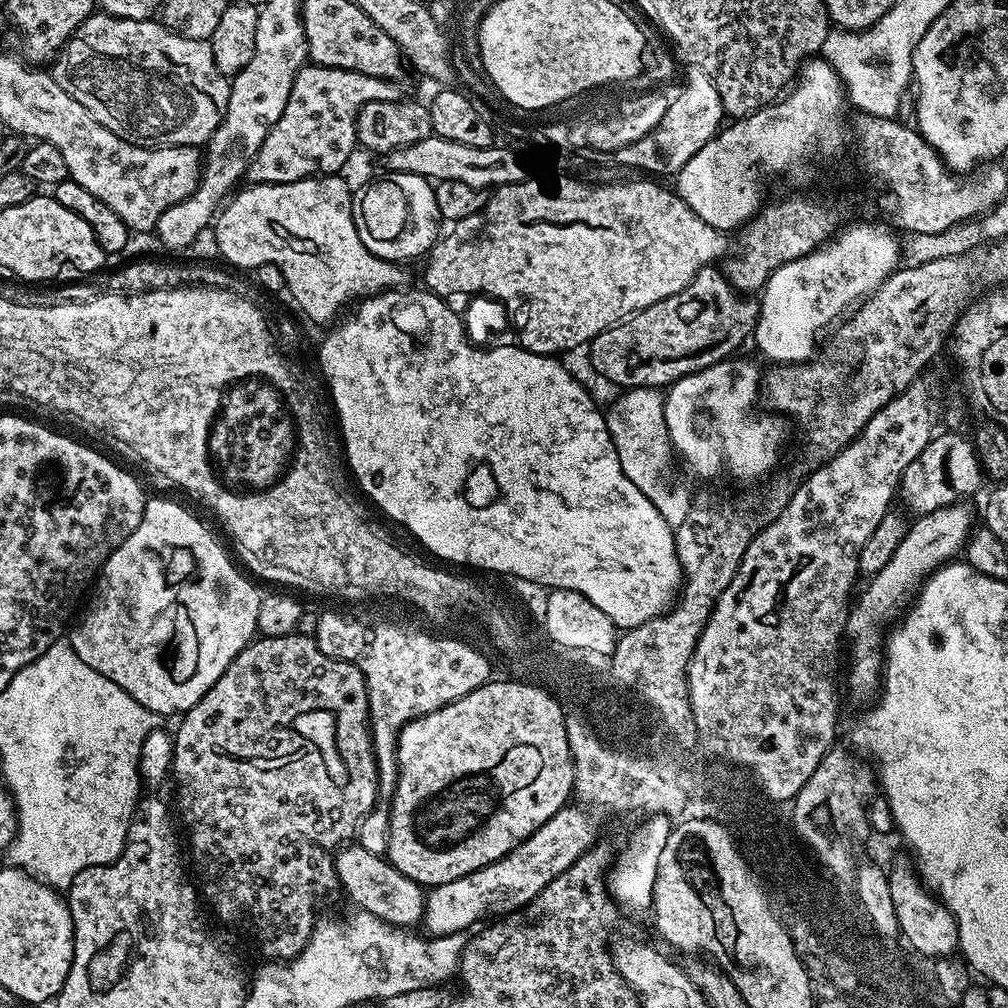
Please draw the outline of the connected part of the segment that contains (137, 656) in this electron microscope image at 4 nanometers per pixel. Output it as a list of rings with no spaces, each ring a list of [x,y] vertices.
[[[145,499],[142,522],[108,555],[99,584],[96,601],[89,606],[84,621],[72,636],[70,632],[74,654],[160,718],[191,710],[257,635],[261,593],[232,565],[215,534],[194,513],[172,500]]]

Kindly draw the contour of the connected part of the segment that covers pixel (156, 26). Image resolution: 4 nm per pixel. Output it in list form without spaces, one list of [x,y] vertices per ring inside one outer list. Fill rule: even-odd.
[[[101,10],[84,19],[82,26],[77,28],[73,36],[68,39],[67,44],[64,45],[60,55],[56,57],[50,71],[58,82],[58,86],[62,86],[62,90],[66,90],[66,94],[70,94],[70,98],[74,98],[74,102],[82,102],[82,106],[86,106],[88,113],[98,122],[102,122],[102,126],[106,126],[106,130],[118,134],[118,138],[122,138],[126,142],[145,146],[151,145],[153,142],[160,146],[207,145],[208,139],[212,137],[212,132],[218,130],[218,126],[226,114],[226,106],[232,89],[229,77],[224,76],[222,70],[218,70],[218,66],[214,62],[214,54],[209,41],[186,38],[182,34],[171,32],[165,24],[160,23],[159,19],[156,18],[131,20],[130,18],[110,16]]]

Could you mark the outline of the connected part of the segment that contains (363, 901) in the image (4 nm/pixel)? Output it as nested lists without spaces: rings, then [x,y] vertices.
[[[354,842],[341,847],[335,857],[337,883],[356,904],[355,907],[382,918],[393,927],[412,928],[423,921],[426,899],[423,887],[406,878],[383,855],[371,854]]]

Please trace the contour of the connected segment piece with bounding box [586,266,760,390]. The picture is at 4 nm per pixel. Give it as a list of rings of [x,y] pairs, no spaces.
[[[709,266],[707,268],[701,268],[696,277],[689,282],[682,290],[678,290],[678,294],[670,294],[670,298],[662,298],[662,302],[654,302],[654,306],[646,306],[640,312],[633,312],[627,320],[621,320],[619,324],[616,324],[613,328],[607,328],[602,330],[602,334],[598,334],[587,345],[586,353],[592,359],[592,368],[600,376],[605,376],[612,384],[621,384],[621,389],[631,390],[634,388],[654,388],[657,390],[667,389],[671,384],[680,380],[683,376],[688,376],[692,372],[701,372],[706,366],[716,364],[720,360],[731,357],[732,352],[744,339],[753,335],[756,321],[760,319],[760,305],[751,295],[741,294],[732,287],[727,278],[725,278],[723,271],[719,267]]]

